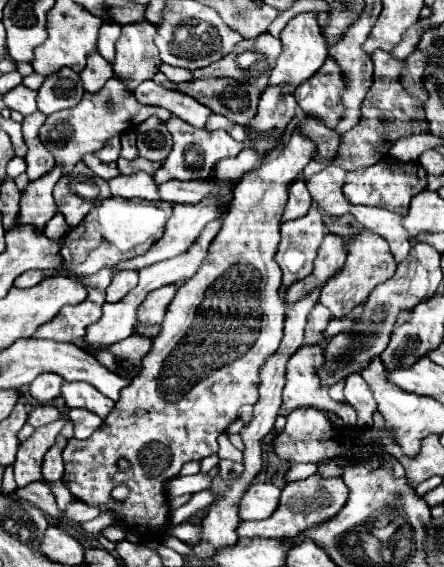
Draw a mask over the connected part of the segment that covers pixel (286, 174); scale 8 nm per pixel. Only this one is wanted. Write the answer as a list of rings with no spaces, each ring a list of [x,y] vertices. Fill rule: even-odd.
[[[290,133],[290,139],[288,143],[284,145],[284,149],[274,157],[266,157],[266,161],[262,163],[262,167],[250,171],[246,177],[242,177],[242,181],[234,187],[234,199],[230,203],[230,209],[228,209],[228,215],[224,219],[224,225],[220,229],[220,233],[216,235],[216,239],[212,241],[210,245],[210,253],[202,265],[202,269],[192,277],[188,279],[176,293],[176,297],[172,299],[168,311],[166,311],[166,317],[162,321],[162,329],[160,329],[160,335],[154,339],[154,345],[152,345],[152,351],[142,359],[142,371],[138,377],[134,377],[130,381],[130,385],[126,385],[126,389],[122,389],[120,393],[120,399],[116,401],[116,407],[110,411],[110,415],[104,419],[104,423],[100,425],[98,433],[94,433],[94,437],[86,439],[86,441],[78,441],[78,439],[70,439],[64,447],[64,467],[66,467],[66,473],[64,473],[64,485],[70,489],[70,493],[74,497],[78,497],[80,501],[88,503],[88,505],[96,505],[96,507],[102,507],[106,511],[114,511],[118,513],[120,521],[124,521],[124,525],[128,527],[138,527],[138,529],[150,529],[150,533],[140,533],[142,537],[156,537],[158,541],[164,539],[166,531],[164,531],[164,525],[170,521],[170,511],[166,507],[166,495],[164,495],[164,485],[174,479],[182,465],[186,461],[202,461],[204,457],[208,455],[214,455],[218,451],[218,437],[228,429],[230,423],[234,423],[238,419],[238,411],[240,407],[244,407],[246,403],[254,403],[258,401],[258,369],[266,363],[266,359],[270,357],[270,353],[274,353],[274,349],[278,349],[280,341],[282,341],[282,325],[284,325],[284,301],[280,297],[280,287],[282,287],[282,271],[278,267],[278,263],[274,261],[274,255],[276,255],[276,247],[280,243],[280,219],[282,219],[282,213],[284,213],[284,205],[286,205],[286,199],[288,199],[288,193],[286,193],[286,187],[296,179],[300,177],[302,169],[308,165],[310,157],[314,155],[314,143],[308,141],[306,137],[302,137],[300,133]],[[244,291],[250,291],[252,297],[240,297]],[[118,459],[128,459],[132,463],[132,469],[130,473],[114,473],[114,463]],[[116,485],[128,485],[130,487],[130,495],[126,501],[114,501],[110,497],[112,489]]]

